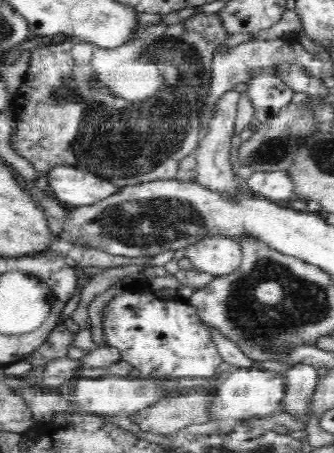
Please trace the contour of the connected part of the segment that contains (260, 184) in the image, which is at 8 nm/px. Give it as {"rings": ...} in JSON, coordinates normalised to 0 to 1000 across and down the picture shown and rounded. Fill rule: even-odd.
{"rings":[[[862,373],[760,377],[737,404],[751,424],[769,424],[820,446],[868,444],[883,426],[883,393]]]}

